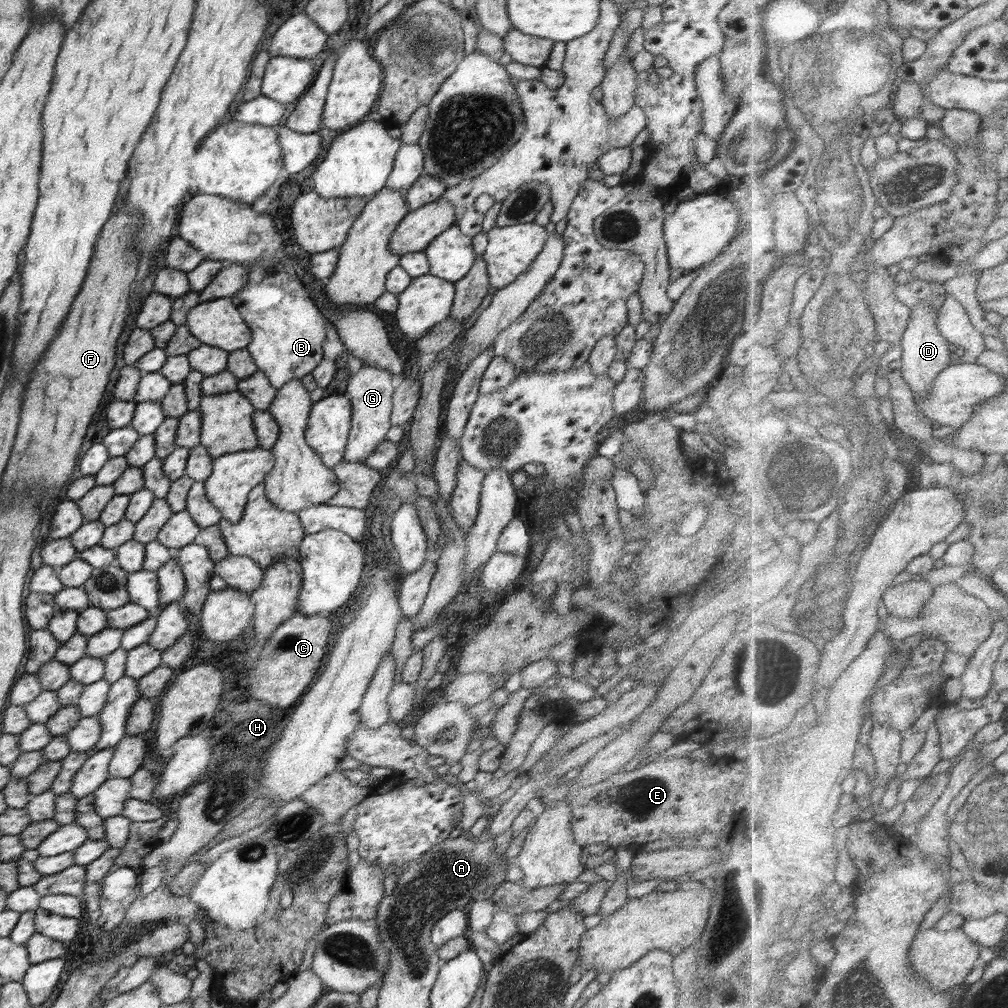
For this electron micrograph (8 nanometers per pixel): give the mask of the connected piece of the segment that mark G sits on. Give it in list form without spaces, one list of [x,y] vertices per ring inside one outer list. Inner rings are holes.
[[[361,364],[351,374],[346,384],[345,396],[349,397],[352,407],[351,427],[346,443],[343,460],[353,463],[360,463],[381,443],[386,441],[387,432],[392,428],[390,420],[393,410],[393,392],[405,378],[401,373],[392,374],[389,370],[378,368],[372,365]]]

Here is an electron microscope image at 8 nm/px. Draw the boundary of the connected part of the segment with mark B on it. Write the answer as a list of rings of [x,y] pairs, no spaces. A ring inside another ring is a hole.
[[[260,257],[247,268],[250,272],[248,282],[244,288],[233,294],[231,301],[252,331],[252,340],[245,349],[251,354],[254,364],[268,377],[272,388],[278,390],[289,380],[301,379],[302,376],[311,374],[324,358],[322,343],[326,338],[326,318],[316,306],[314,296],[310,296],[308,288],[298,280],[294,272],[295,266],[289,262],[278,261],[272,257]]]

